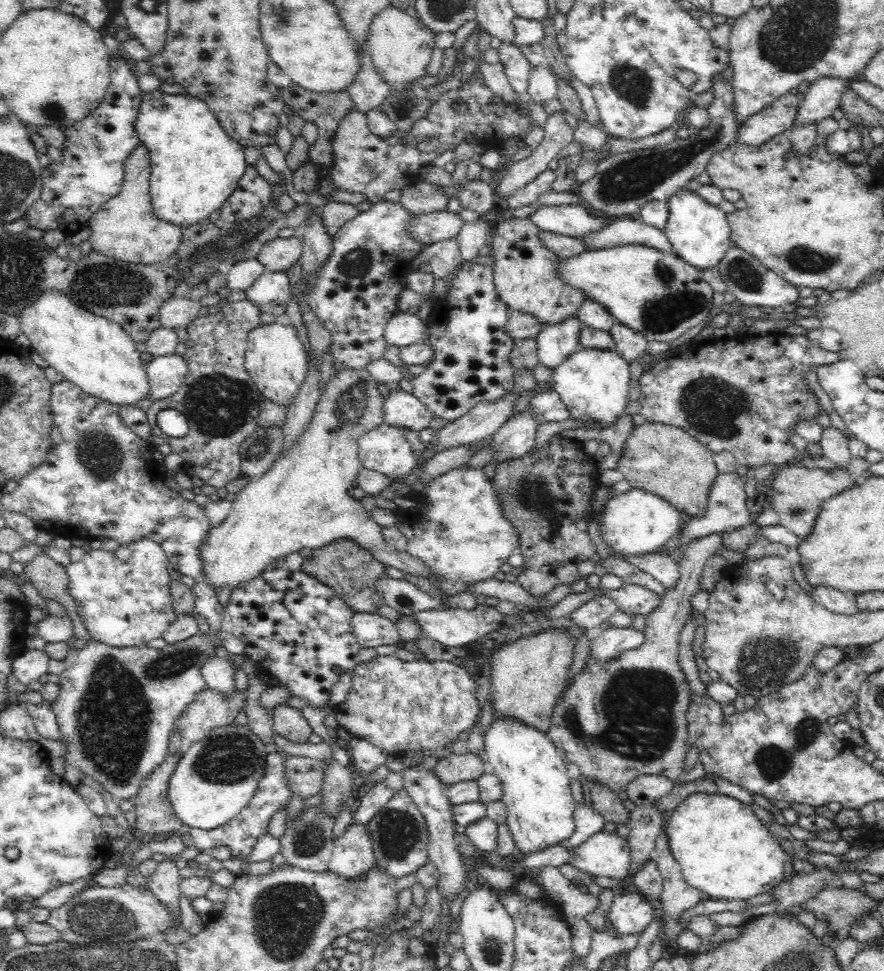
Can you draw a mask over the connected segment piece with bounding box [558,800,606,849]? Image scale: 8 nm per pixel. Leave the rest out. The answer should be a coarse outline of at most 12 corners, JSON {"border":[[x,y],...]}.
{"border":[[592,802],[578,803],[573,811],[574,833],[560,840],[574,848],[588,836],[604,830],[604,817]]}

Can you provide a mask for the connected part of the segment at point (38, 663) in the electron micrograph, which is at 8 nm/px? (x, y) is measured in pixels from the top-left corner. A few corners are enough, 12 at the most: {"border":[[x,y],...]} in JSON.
{"border":[[26,648],[11,672],[20,684],[44,679],[50,659],[45,649]]}

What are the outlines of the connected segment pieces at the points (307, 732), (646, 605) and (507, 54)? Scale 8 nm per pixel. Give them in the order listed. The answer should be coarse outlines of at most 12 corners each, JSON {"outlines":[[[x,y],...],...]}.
{"outlines":[[[281,702],[272,708],[276,734],[296,744],[315,740],[302,713]],[[634,583],[604,592],[630,617],[648,616],[661,600]],[[513,42],[497,50],[514,92],[526,96],[533,70]]]}

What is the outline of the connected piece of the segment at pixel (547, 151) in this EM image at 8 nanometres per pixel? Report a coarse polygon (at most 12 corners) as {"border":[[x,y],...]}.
{"border":[[562,109],[547,116],[541,143],[507,170],[509,197],[555,165],[574,140]]}

